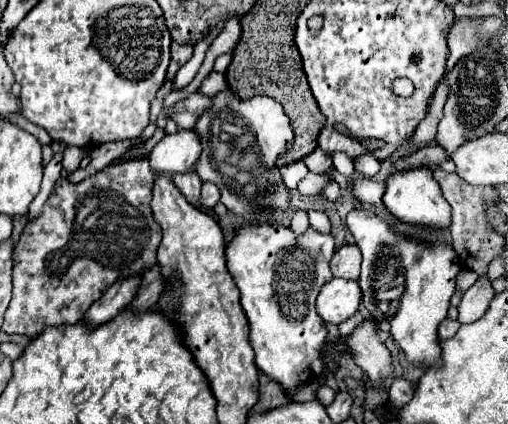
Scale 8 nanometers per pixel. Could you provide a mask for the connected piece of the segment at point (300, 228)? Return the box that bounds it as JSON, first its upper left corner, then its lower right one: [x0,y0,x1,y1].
[290,209,309,240]

